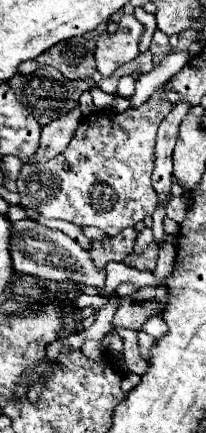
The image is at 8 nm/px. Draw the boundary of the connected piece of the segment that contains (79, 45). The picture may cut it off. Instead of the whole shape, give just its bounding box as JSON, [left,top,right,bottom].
[18,38,96,80]

